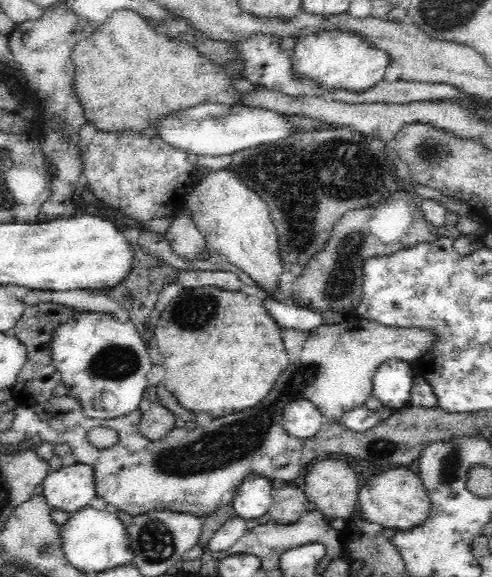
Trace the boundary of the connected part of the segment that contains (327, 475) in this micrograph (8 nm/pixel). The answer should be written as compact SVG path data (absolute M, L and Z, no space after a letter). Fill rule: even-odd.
M322 459L322 462L314 464L314 468L306 474L306 482L303 482L301 489L328 524L336 519L352 518L358 508L358 478L350 464L341 459Z

